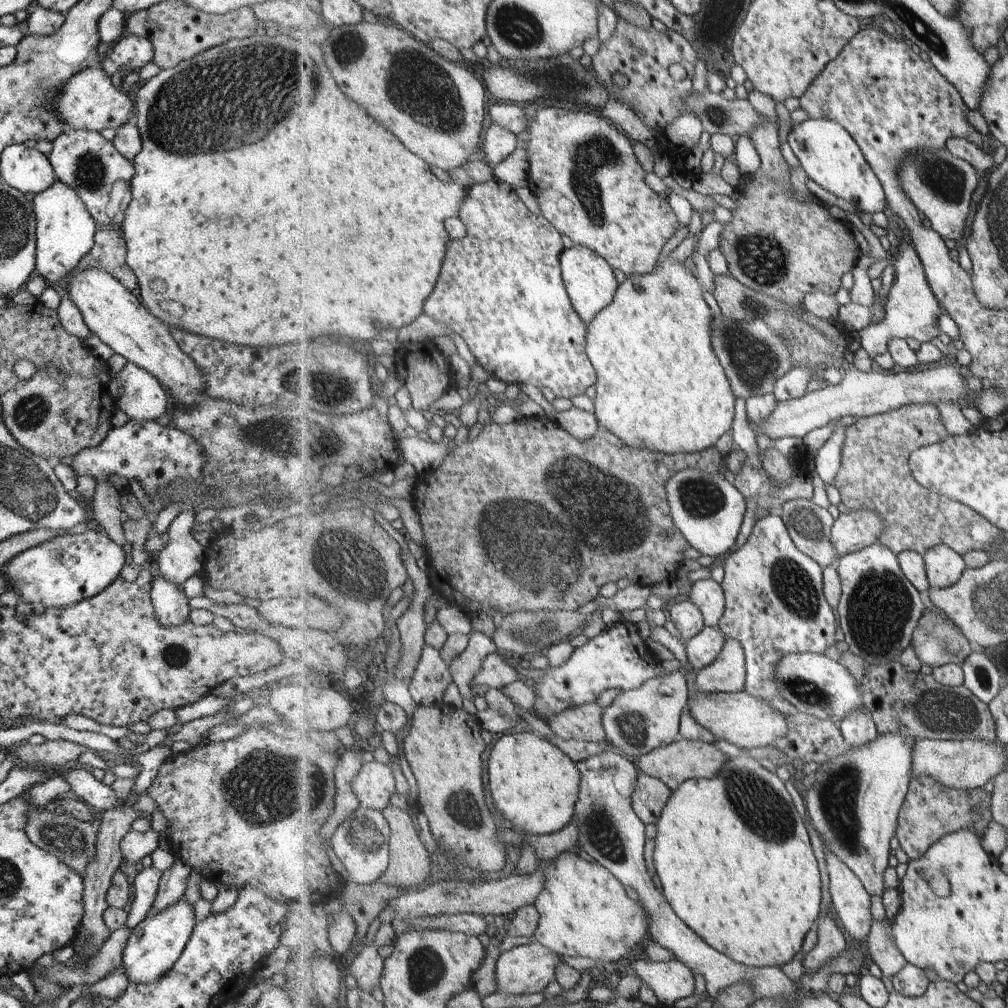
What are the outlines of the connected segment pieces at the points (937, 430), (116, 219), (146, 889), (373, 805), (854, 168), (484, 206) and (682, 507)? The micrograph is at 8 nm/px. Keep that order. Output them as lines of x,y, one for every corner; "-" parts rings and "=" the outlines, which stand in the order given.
913,404
891,412
858,419
853,425
847,427
843,462
835,478
834,487
842,496
842,503
847,510
867,508
867,510
877,510
881,514
885,522
885,530
879,540
897,554
916,551
925,555
931,548
945,544
963,556
973,550
986,550
993,556
1003,555
999,547
994,551
994,543
999,543
1003,539
1002,531
993,522
957,500
930,493
914,478
910,468
911,456
923,447
947,440
949,436
951,434
945,430
935,404
=
66,128
51,141
51,151
46,155
53,167
56,180
69,186
79,196
87,212
92,216
95,224
103,226
119,226
124,219
126,208
130,201
130,182
134,173
131,162
121,156
111,142
105,140
97,131
=
143,867
133,878
133,902
126,914
126,921
123,924
130,930
139,924
148,914
152,905
158,882
162,872
155,867
=
369,758
351,786
361,802
361,807
377,811
385,810
391,802
391,796
397,793
393,768
389,764
375,762
=
808,119
792,127
787,141
809,178
826,191
871,215
883,213
888,207
882,181
863,155
858,142
841,124
828,119
=
495,177
485,183
475,183
468,189
466,200
459,210
459,218
467,228
467,236
463,239
450,238
447,244
447,255
443,262
442,275
435,291
425,304
425,314
459,335
467,344
474,358
489,372
490,376
506,384
531,384
539,389
546,387
553,392
555,397
571,400
579,394
585,394
585,390
589,390
591,386
595,387
598,382
598,373
587,354
588,326
576,312
562,276
560,258
566,250
563,246
562,233
545,216
533,214
520,198
519,192
515,192
515,189
509,184
=
689,468
675,474
669,482
669,500
671,500
671,516
675,518
675,526
685,536
691,547
702,555
717,559
727,554
739,536
745,512
746,497
735,484
723,478
721,474

